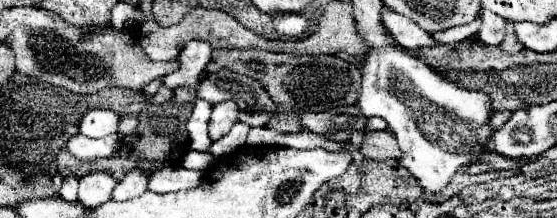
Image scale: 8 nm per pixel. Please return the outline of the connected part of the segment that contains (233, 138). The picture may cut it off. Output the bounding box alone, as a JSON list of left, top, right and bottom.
[209,122,249,158]

